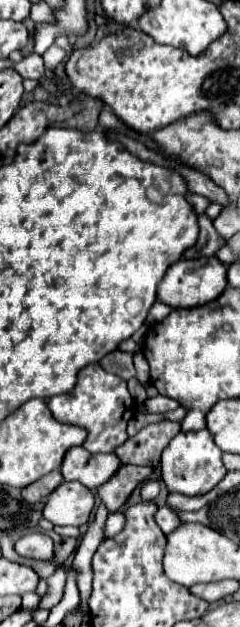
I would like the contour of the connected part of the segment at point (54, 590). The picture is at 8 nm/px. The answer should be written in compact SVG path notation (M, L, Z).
M58 567L58 569L56 569L56 573L48 579L50 593L48 593L46 597L42 597L40 607L44 607L44 609L52 609L54 605L58 605L58 601L62 599L64 583L66 583L66 573L64 573L64 569L62 569L62 567Z

